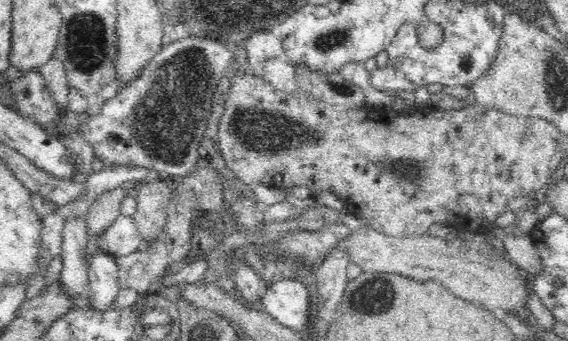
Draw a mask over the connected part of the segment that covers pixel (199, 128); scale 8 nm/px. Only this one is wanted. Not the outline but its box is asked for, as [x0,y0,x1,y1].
[78,35,233,178]

